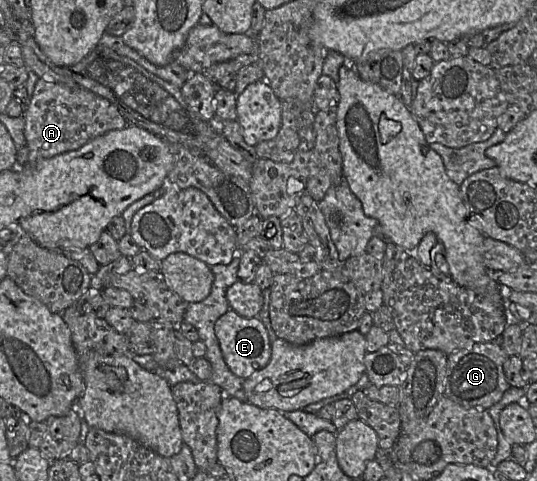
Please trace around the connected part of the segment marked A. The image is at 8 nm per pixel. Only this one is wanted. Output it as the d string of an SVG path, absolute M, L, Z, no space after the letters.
M43 78L37 80L32 95L24 105L22 117L29 151L26 165L36 165L45 159L77 150L108 131L128 125L118 108L106 98L85 88L70 88Z

